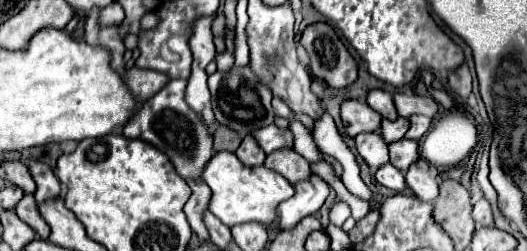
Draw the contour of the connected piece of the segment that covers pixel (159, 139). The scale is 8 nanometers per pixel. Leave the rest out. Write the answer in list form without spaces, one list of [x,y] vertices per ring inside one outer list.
[[[170,80],[164,90],[154,94],[148,102],[142,104],[142,112],[136,112],[136,118],[124,126],[126,138],[140,138],[162,150],[174,164],[176,172],[186,178],[192,170],[204,170],[208,158],[212,156],[212,138],[204,122],[200,122],[192,110],[188,110],[184,102],[184,88],[186,80]]]

